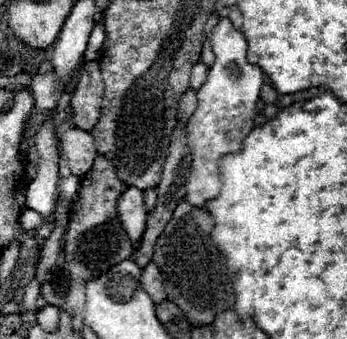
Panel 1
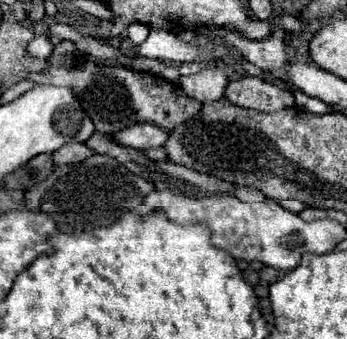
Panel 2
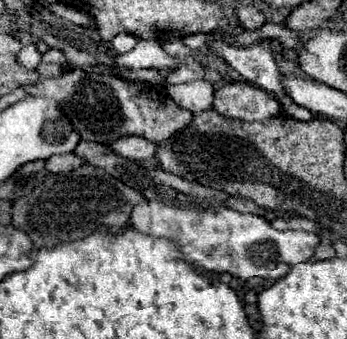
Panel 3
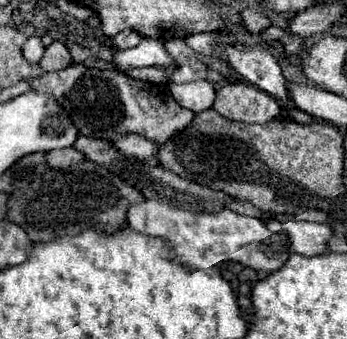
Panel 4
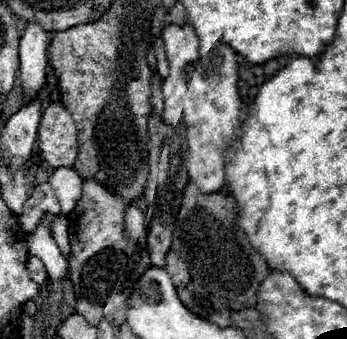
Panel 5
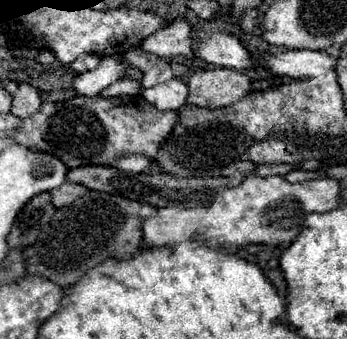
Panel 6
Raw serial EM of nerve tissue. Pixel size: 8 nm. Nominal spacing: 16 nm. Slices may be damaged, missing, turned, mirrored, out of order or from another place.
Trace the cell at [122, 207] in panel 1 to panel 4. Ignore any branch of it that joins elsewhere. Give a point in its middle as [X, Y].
[134, 147]

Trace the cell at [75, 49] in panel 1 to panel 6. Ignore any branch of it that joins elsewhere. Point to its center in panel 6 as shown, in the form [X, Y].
[310, 64]

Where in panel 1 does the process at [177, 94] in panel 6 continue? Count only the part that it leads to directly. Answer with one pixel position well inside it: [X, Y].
[79, 146]

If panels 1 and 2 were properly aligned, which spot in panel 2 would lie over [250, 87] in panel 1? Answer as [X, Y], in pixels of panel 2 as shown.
[277, 256]

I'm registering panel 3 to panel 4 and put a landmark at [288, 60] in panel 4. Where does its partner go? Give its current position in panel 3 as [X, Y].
[285, 57]

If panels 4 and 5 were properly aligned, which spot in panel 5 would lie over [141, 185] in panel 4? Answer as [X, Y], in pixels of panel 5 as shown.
[178, 189]

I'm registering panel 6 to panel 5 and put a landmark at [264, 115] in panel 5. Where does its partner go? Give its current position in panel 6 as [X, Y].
[228, 268]

